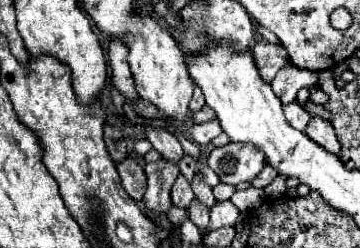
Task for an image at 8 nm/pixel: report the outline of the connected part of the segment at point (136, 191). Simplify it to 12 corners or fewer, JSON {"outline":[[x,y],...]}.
{"outline":[[133,157],[117,163],[127,195],[139,203],[147,189],[143,165]]}

